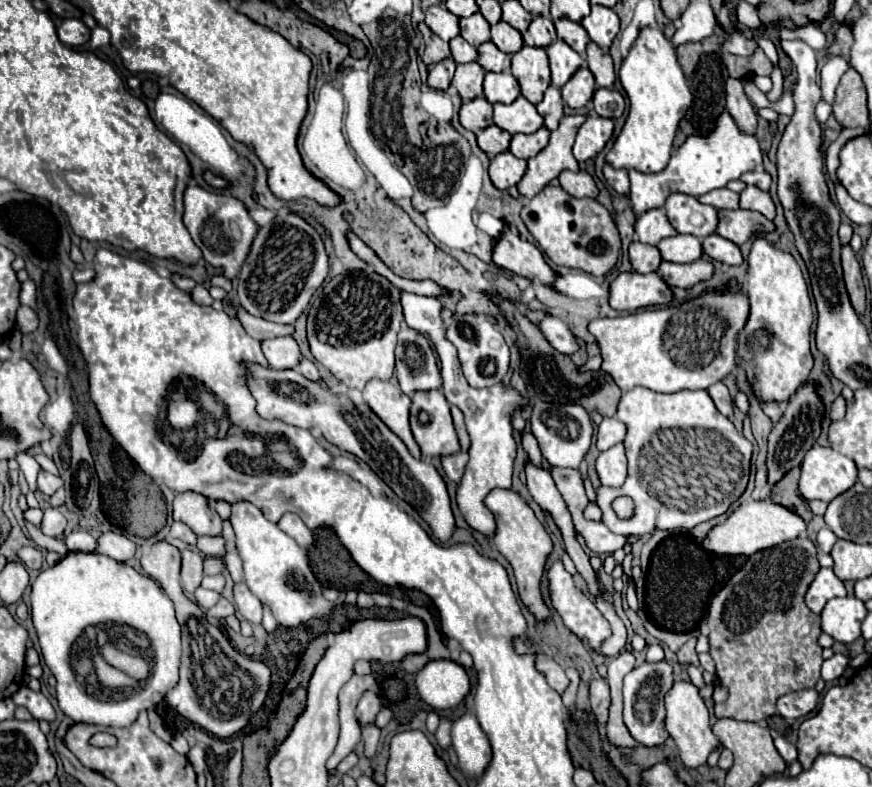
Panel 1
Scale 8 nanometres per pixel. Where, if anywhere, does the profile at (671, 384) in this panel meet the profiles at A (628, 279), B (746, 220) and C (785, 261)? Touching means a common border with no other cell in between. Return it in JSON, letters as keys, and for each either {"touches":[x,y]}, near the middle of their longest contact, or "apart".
{"A":{"touches":[646,307]},"B":"apart","C":{"touches":[744,324]}}

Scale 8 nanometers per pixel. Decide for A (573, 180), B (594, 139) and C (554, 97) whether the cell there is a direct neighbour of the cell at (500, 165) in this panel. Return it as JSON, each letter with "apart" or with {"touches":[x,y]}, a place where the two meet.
{"A":"apart","B":"apart","C":"apart"}

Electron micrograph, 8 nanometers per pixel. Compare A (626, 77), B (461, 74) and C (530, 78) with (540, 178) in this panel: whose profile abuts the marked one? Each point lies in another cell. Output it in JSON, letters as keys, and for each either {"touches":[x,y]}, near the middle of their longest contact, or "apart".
{"A":"apart","B":"apart","C":"apart"}

